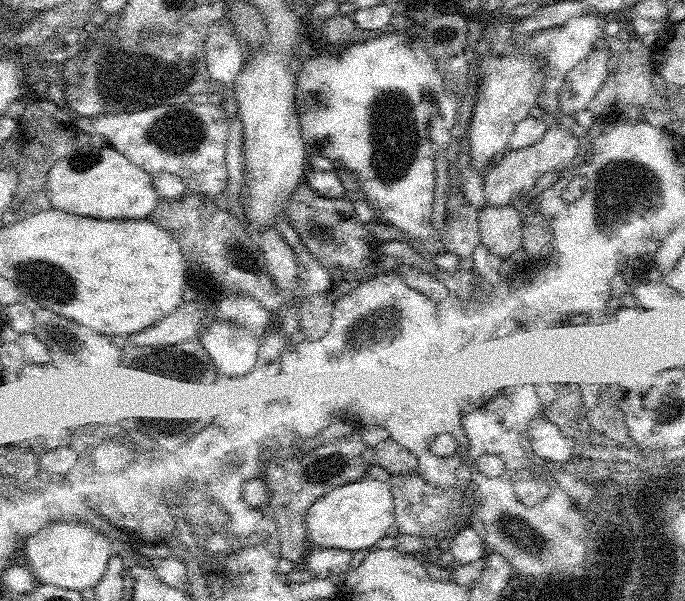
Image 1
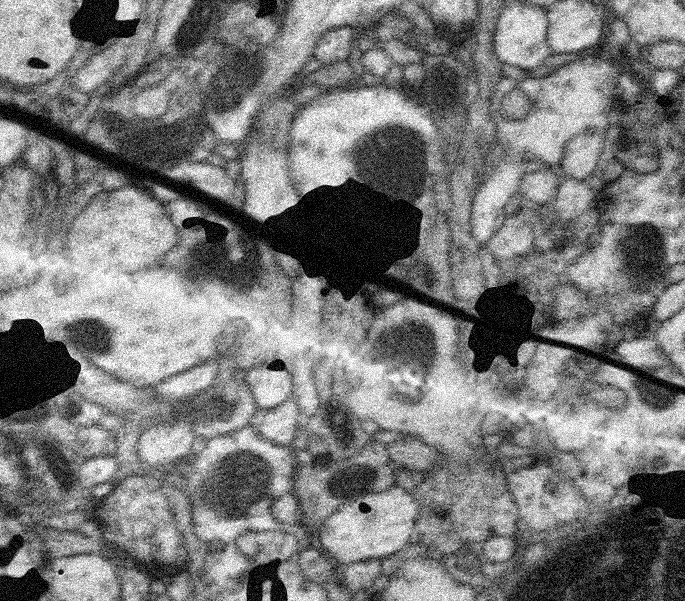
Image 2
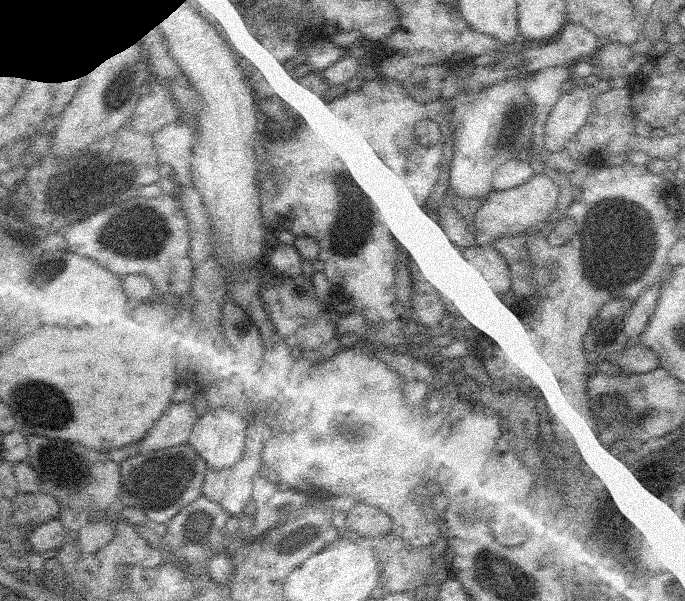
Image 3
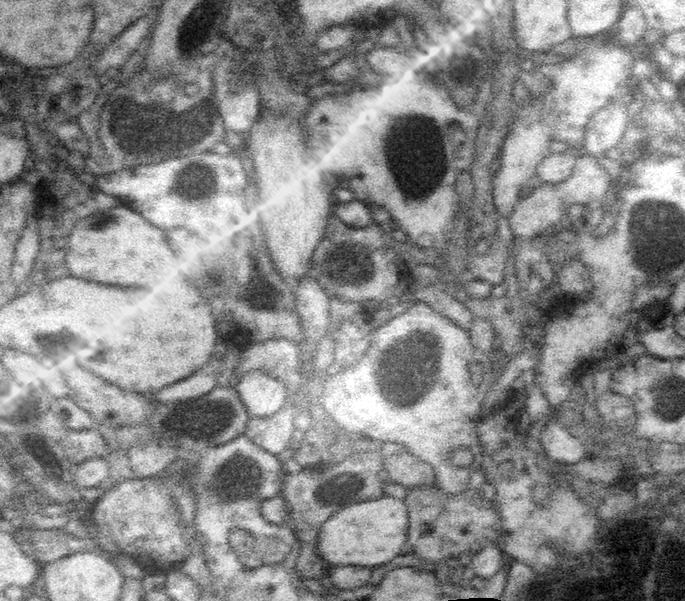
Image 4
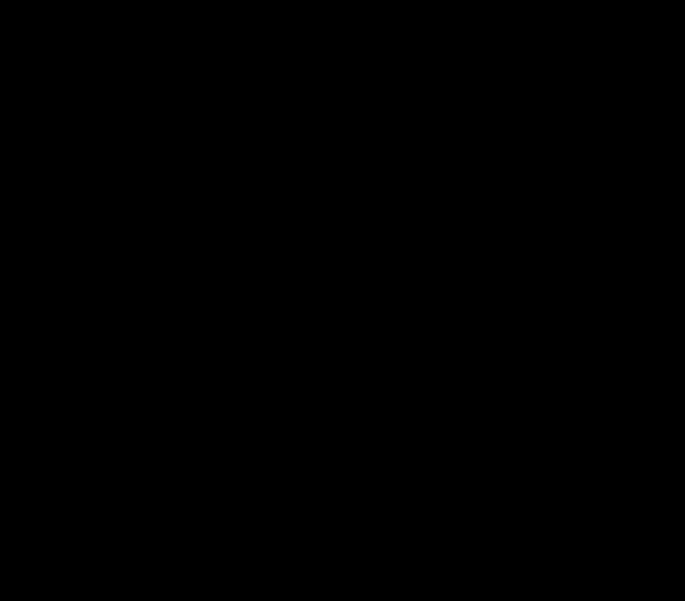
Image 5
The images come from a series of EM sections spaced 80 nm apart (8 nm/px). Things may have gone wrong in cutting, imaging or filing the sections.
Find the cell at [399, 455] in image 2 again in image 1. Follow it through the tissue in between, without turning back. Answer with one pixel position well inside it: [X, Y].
[398, 460]

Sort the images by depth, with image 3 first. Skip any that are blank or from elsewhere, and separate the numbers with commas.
3, 1, 4, 2

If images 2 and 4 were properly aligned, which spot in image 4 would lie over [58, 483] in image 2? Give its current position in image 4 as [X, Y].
[52, 486]

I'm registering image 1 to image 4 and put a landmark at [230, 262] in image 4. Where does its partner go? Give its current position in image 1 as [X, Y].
[201, 217]

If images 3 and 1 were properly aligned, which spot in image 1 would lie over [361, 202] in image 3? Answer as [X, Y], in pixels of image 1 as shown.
[404, 134]

